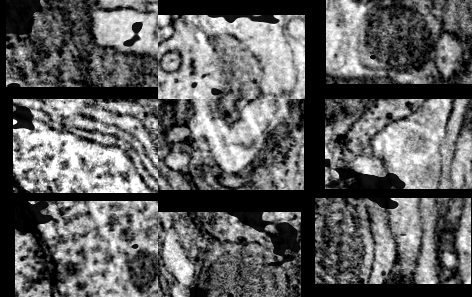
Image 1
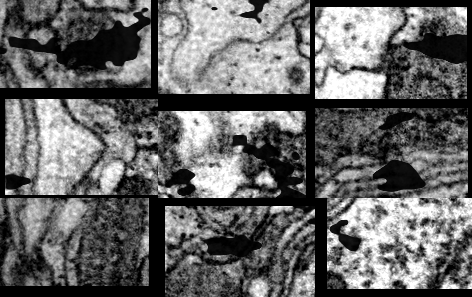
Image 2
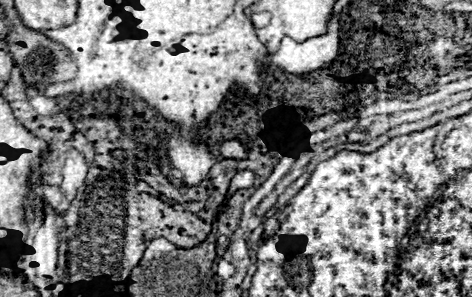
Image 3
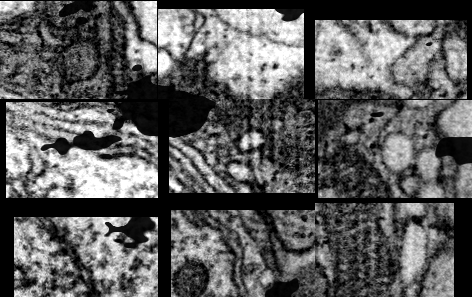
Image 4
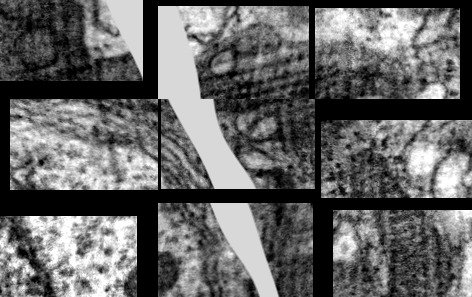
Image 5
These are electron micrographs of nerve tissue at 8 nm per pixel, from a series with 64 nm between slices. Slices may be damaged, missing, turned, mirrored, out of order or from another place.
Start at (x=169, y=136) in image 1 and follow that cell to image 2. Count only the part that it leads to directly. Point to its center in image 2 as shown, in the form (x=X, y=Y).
(x=263, y=179)

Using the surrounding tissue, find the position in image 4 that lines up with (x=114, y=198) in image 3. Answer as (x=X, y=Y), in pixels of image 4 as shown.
(x=357, y=192)

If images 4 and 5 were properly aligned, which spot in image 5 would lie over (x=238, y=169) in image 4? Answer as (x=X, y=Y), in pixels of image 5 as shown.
(x=250, y=160)

